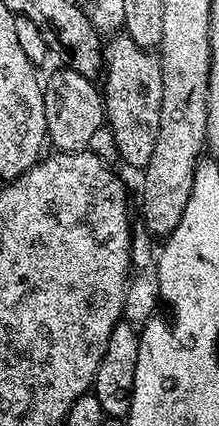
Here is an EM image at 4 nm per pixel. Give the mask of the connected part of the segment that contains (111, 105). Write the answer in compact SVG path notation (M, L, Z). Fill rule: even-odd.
M120 32L107 39L104 48L102 93L106 124L114 132L119 161L128 166L148 165L154 144L158 140L158 120L162 108L162 68L159 57L143 50L128 35Z

